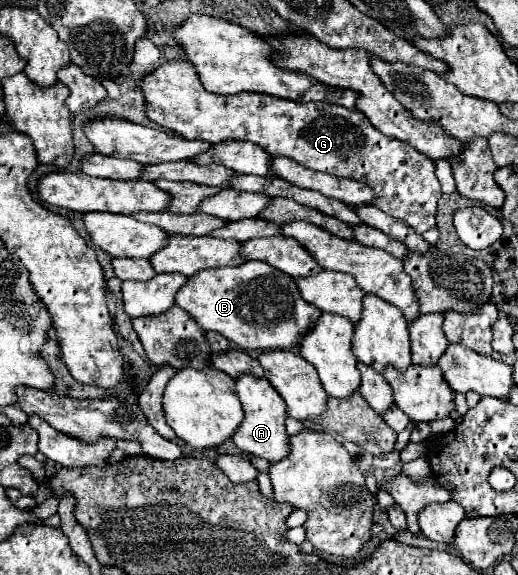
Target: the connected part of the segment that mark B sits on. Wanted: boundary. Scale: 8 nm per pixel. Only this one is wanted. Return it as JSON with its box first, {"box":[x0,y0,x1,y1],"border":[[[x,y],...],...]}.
{"box":[176,260,320,350],"border":[[[256,260],[234,268],[192,274],[176,294],[176,304],[184,308],[202,330],[220,332],[242,350],[294,350],[300,346],[304,332],[308,332],[320,316],[320,310],[300,296],[292,276]]]}

